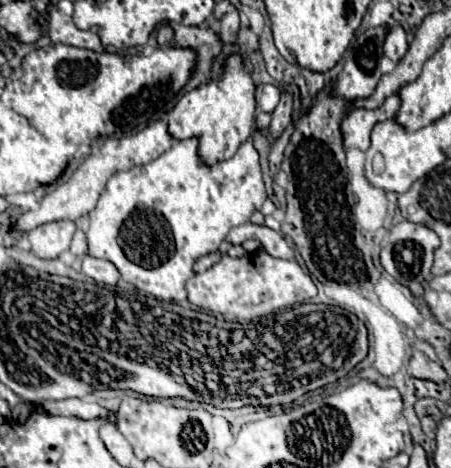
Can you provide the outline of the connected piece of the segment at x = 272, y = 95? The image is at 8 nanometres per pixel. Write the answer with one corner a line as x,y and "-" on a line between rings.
265,84
265,86
259,90
259,96
257,96
257,106
259,106
259,110
263,110
263,112
273,112
273,110
277,108
277,104
279,104
279,96
281,96
281,92
279,92
277,86

